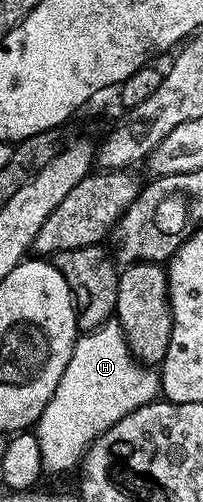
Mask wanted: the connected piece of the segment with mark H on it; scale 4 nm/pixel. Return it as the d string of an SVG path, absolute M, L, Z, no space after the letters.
M109 319L105 325L77 336L70 363L66 363L50 403L34 426L45 470L49 474L75 470L96 438L127 413L157 400L160 392L159 372L133 357L119 321Z

